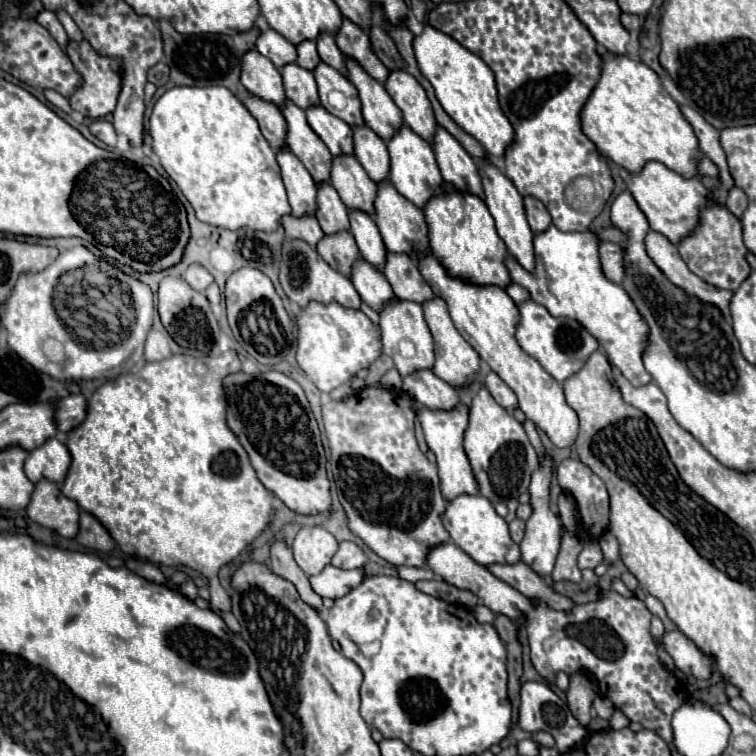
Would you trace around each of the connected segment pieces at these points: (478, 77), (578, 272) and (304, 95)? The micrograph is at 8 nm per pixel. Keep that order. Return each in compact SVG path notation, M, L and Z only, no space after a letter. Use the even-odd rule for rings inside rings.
M426 25L424 33L414 39L414 53L422 75L432 83L436 97L450 119L472 135L488 155L498 159L504 157L506 149L516 141L516 133L500 109L494 73L490 67L476 53L464 49L458 41L438 29L432 29L430 25Z
M554 225L534 235L534 253L536 253L536 271L528 273L508 257L506 265L512 273L512 279L530 291L532 301L544 305L554 317L576 319L606 351L608 361L636 387L652 383L652 375L642 363L642 353L650 345L650 327L636 309L632 297L618 283L612 283L600 263L600 239L596 231L570 231L564 233Z
M286 65L280 73L284 79L286 95L294 105L298 105L300 109L320 105L318 85L316 85L316 79L310 71L300 69L300 65Z

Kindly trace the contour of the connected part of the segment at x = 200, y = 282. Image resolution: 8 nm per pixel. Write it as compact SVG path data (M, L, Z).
M194 263L194 265L190 265L188 269L186 269L186 273L184 273L184 279L188 281L188 285L192 285L192 289L196 289L196 291L206 291L206 287L214 281L214 277L202 267L202 265L198 265L198 263Z

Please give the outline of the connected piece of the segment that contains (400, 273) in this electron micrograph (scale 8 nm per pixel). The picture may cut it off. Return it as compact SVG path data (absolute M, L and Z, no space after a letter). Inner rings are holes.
M386 253L384 277L392 285L394 295L402 301L426 303L434 299L430 285L424 281L424 277L418 271L418 265L410 257Z

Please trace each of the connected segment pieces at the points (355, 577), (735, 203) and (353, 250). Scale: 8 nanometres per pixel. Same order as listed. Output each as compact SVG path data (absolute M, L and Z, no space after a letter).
M328 565L322 573L310 577L310 585L320 597L336 599L336 597L342 597L344 593L348 593L352 587L356 587L362 581L362 577L364 577L362 569L346 571L346 569Z
M734 187L734 189L730 191L730 195L728 195L726 207L740 219L742 213L744 213L744 209L746 209L746 195L744 195L744 191L738 189L738 187Z
M336 233L336 237L324 237L316 247L318 255L344 277L352 279L352 267L360 259L360 251L350 233Z

